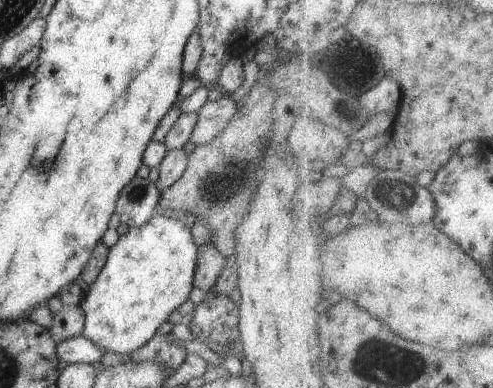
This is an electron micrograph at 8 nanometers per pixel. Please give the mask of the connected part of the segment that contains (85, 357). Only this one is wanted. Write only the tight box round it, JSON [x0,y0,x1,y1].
[56,335,104,365]

